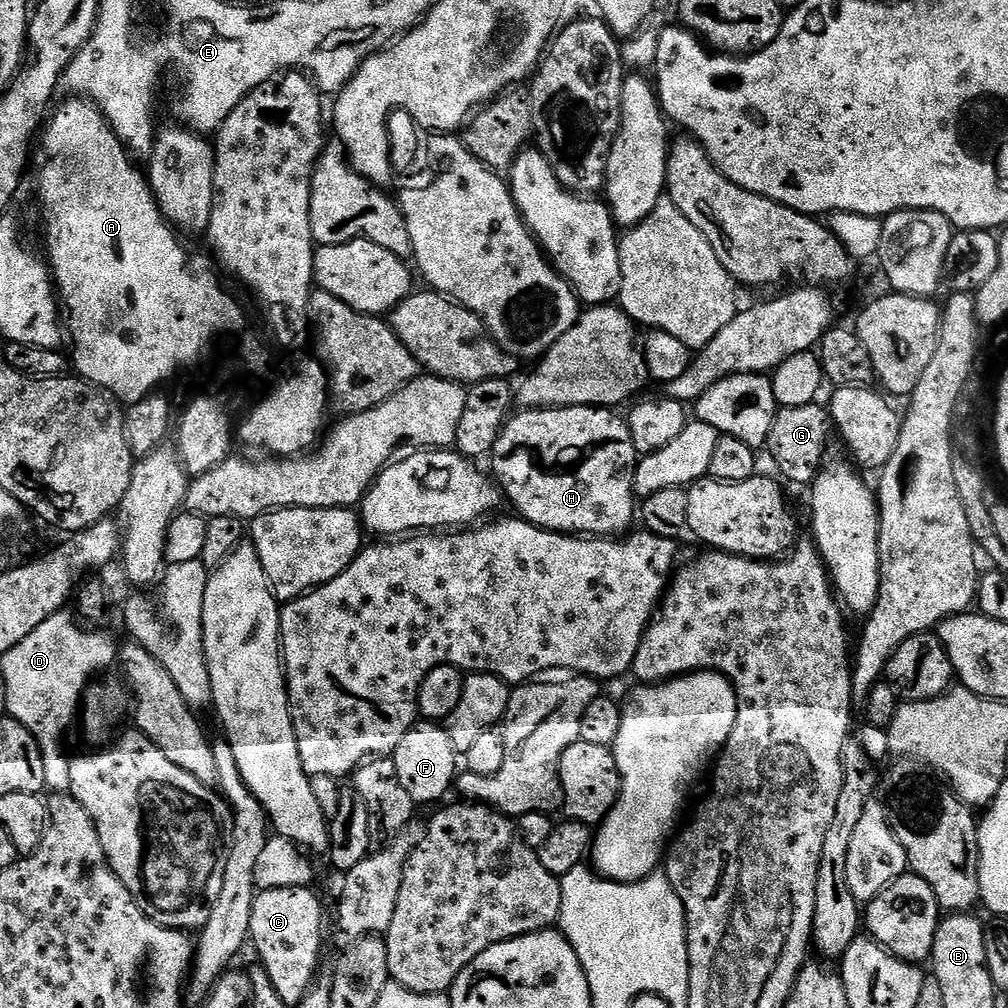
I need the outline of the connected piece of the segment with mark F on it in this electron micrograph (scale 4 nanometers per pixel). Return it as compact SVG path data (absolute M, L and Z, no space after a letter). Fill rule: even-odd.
M417 722L408 729L406 738L398 742L396 751L391 753L390 759L398 770L398 782L402 782L402 790L410 794L410 798L417 806L432 804L440 800L448 791L453 791L454 781L457 779L456 760L458 754L454 746L450 746L448 732L436 722Z

